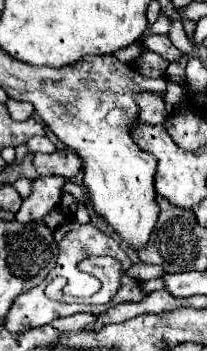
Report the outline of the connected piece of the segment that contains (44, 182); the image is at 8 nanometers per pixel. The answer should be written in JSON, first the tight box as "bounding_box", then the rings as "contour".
{"bounding_box":[17,176,65,224],"contour":[[[43,176],[39,180],[35,180],[31,186],[31,196],[23,200],[21,210],[17,212],[17,220],[27,224],[31,220],[43,218],[45,214],[57,210],[59,202],[61,202],[61,194],[63,194],[63,184],[65,180],[59,176]]]}

